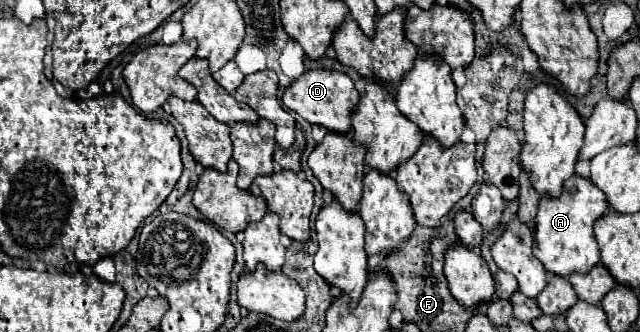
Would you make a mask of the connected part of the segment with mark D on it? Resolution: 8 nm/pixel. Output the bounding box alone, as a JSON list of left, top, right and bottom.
[282,69,360,133]

